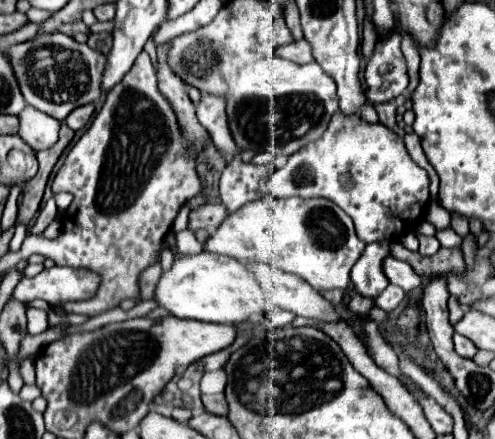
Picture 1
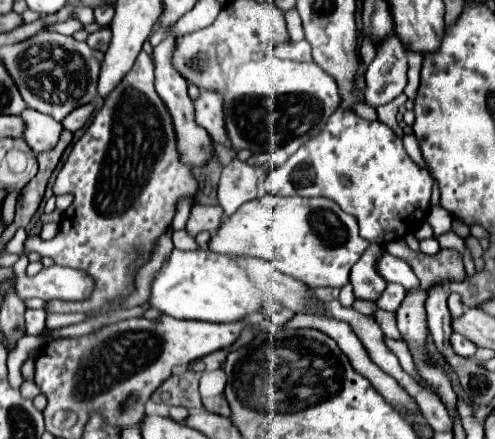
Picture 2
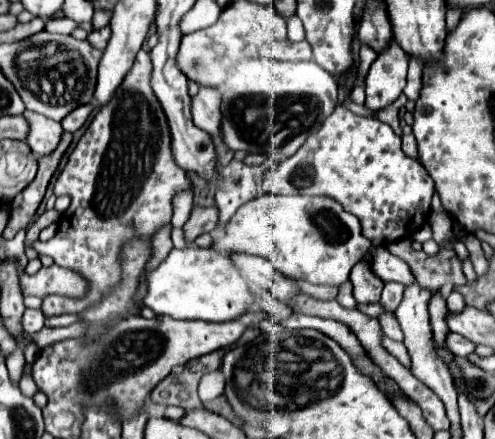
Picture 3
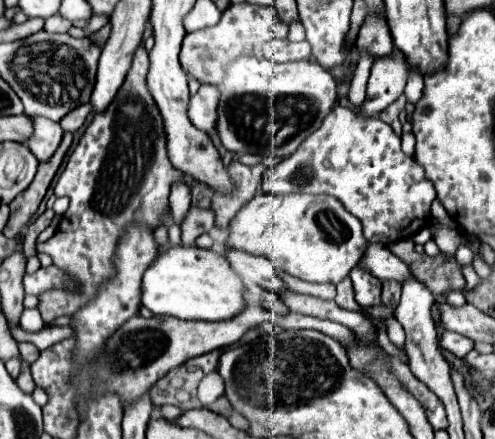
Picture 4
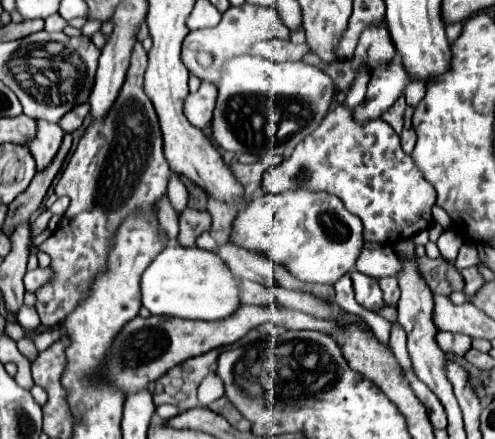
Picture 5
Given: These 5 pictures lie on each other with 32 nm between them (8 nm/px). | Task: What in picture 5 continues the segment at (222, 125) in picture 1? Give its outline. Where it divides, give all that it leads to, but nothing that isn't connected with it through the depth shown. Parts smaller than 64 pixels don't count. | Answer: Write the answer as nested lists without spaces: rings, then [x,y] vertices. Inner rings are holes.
[[[202,82],[200,90],[196,94],[188,94],[184,114],[196,128],[200,128],[200,130],[210,128],[208,124],[212,122],[216,96],[218,96],[218,88],[210,82]]]

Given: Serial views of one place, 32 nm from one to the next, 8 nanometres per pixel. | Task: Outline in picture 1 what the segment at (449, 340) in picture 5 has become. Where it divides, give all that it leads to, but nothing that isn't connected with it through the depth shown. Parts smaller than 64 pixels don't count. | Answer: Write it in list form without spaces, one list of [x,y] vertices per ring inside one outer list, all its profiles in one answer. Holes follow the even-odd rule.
[[[454,334],[454,348],[464,358],[474,358],[474,354],[478,352],[478,348],[466,336],[462,336],[462,334]]]

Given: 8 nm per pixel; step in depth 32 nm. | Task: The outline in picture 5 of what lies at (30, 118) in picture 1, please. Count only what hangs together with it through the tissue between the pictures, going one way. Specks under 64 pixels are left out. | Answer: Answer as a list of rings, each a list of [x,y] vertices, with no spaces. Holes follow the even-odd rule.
[[[36,120],[36,136],[28,142],[28,148],[36,158],[38,170],[46,168],[52,162],[52,158],[60,148],[62,138],[64,130],[58,124],[52,124],[48,120]]]

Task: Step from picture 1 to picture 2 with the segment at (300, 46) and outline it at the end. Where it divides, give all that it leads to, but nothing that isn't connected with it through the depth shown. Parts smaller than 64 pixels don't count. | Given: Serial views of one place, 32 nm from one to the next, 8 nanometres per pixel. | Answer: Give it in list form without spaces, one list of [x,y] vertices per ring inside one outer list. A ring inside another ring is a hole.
[[[302,40],[302,42],[278,44],[276,48],[270,50],[270,54],[278,56],[278,58],[288,58],[288,60],[294,60],[294,62],[310,62],[310,60],[312,60],[310,44],[308,44],[306,40]]]

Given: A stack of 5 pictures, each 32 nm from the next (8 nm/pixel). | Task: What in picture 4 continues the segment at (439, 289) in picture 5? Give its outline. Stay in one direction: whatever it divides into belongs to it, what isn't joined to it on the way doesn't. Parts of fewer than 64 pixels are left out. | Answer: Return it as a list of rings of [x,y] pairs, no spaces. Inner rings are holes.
[[[400,240],[388,246],[392,254],[402,258],[410,268],[416,280],[420,280],[434,296],[442,296],[450,290],[462,290],[466,280],[454,256],[440,252],[438,256],[430,258],[424,252],[418,254],[412,246],[412,240]]]

